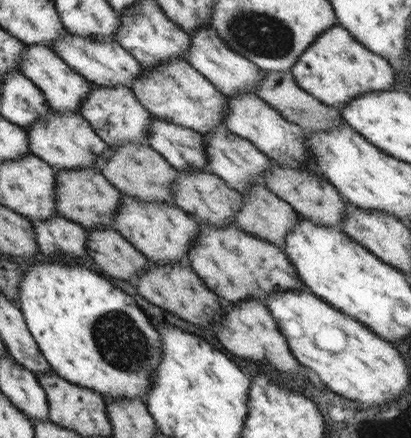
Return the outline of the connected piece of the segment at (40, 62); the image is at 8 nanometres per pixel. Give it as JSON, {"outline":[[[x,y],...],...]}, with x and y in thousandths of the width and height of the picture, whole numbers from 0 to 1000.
{"outline":[[[66,100],[58,119],[56,167],[80,180],[109,208],[122,242],[144,256],[202,258],[204,233],[224,219],[229,192],[207,171],[187,164],[139,114],[107,100]]]}

